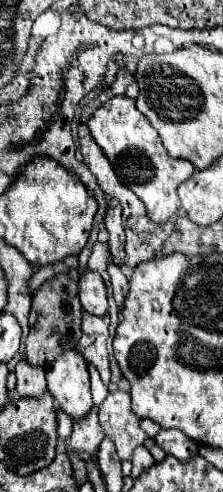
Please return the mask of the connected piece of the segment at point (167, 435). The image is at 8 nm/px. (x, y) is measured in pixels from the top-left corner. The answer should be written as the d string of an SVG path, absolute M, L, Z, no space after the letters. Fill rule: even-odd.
M160 430L154 440L166 454L176 456L178 460L190 460L198 452L198 444L176 430Z

